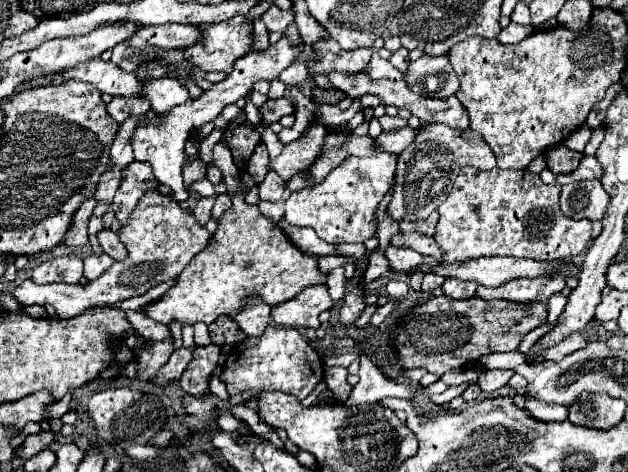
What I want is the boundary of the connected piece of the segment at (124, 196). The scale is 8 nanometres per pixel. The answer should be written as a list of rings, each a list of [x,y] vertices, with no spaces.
[[[133,162],[125,168],[125,178],[121,180],[121,186],[116,191],[112,201],[112,209],[115,210],[115,216],[121,224],[127,222],[129,214],[137,206],[139,198],[149,190],[157,188],[151,166],[145,162]]]

